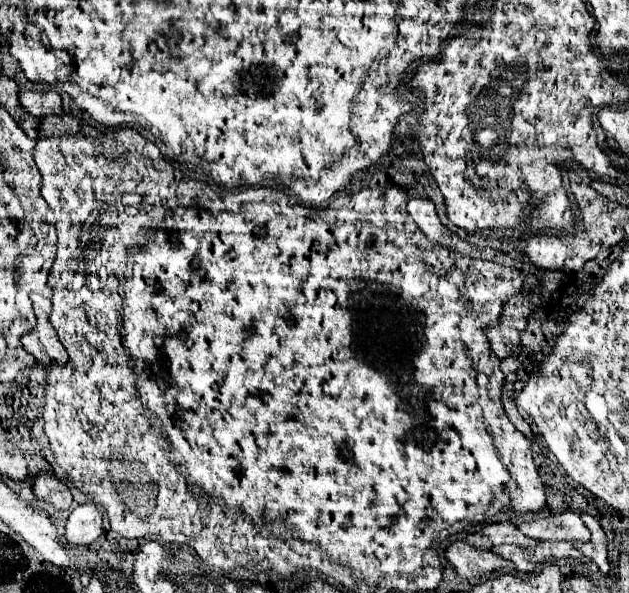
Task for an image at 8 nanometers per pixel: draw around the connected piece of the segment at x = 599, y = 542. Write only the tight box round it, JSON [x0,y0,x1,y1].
[580,513,608,573]

